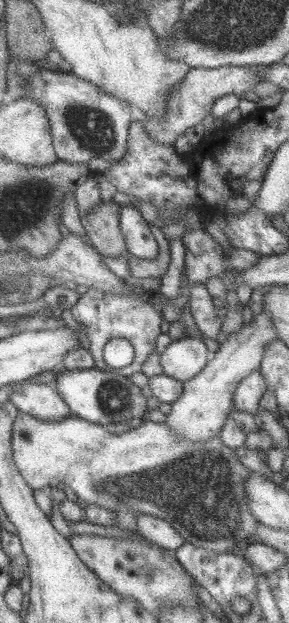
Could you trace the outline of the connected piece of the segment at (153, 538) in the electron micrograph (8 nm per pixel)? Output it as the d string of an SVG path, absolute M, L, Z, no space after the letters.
M138 514L135 520L135 532L167 551L177 550L181 544L184 544L183 537L173 529L171 523L147 514Z

